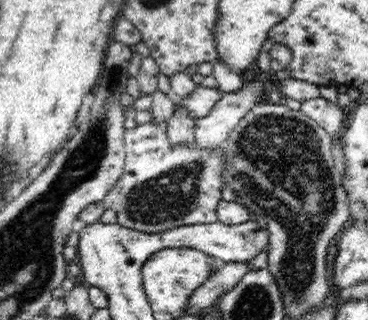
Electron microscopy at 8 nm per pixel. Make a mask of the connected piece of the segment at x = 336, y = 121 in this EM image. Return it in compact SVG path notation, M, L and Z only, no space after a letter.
M322 95L302 102L301 111L319 126L322 126L328 134L335 136L346 118L343 107Z

